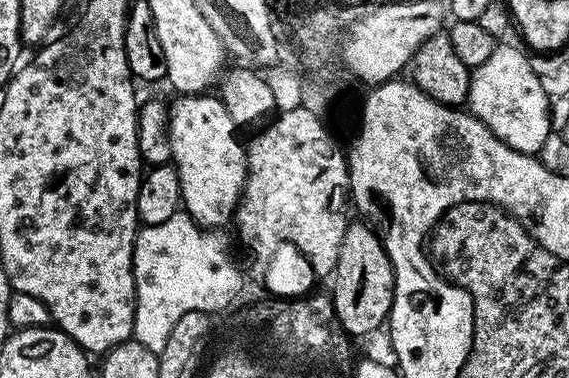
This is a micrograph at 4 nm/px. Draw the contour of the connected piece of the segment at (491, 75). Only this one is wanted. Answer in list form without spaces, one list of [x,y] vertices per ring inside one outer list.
[[[496,46],[493,57],[489,57],[485,65],[472,70],[466,106],[470,114],[480,119],[497,138],[505,141],[505,145],[526,155],[535,155],[542,149],[551,131],[552,104],[545,89],[541,89],[537,73],[533,73],[528,52],[523,51],[515,47]]]

